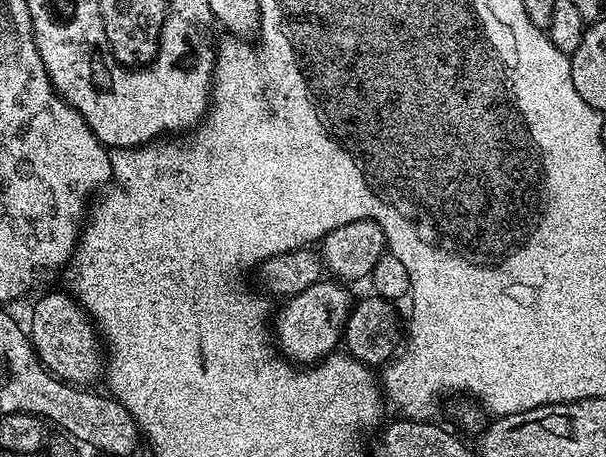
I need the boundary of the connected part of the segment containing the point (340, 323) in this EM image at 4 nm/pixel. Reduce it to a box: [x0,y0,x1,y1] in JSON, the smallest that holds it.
[275,280,351,366]

